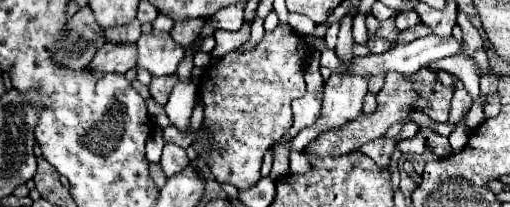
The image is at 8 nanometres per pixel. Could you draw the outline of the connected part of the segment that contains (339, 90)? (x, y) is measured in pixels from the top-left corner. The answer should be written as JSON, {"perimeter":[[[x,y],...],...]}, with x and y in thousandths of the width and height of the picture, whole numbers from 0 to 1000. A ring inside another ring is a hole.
{"perimeter":[[[655,348],[635,406],[635,483],[624,580],[584,638],[584,657],[569,686],[569,734],[592,734],[604,686],[612,686],[631,638],[671,618],[686,580],[698,580],[710,551],[714,464],[722,444],[718,406],[722,396],[710,367]]]}

